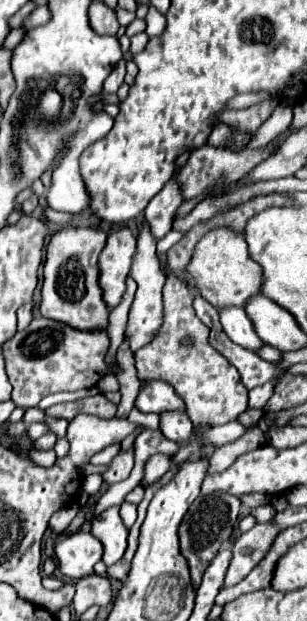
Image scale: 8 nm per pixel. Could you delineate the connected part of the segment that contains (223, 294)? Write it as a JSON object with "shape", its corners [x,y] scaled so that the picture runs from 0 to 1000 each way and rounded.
{"shape":[[[691,367],[671,374],[625,406],[625,419],[599,432],[599,441],[632,451],[658,480],[671,480],[691,493],[795,493],[801,483],[847,470],[853,457],[853,435],[847,428],[808,412],[808,396],[788,377],[749,367]]]}

